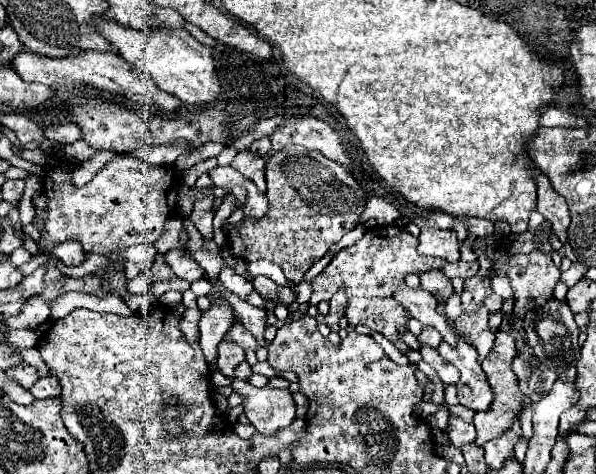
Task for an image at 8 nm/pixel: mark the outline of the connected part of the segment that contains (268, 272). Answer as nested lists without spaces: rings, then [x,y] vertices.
[[[259,260],[247,264],[247,276],[254,278],[258,275],[265,275],[273,279],[278,285],[288,286],[288,281],[282,274],[282,269],[273,262]]]

